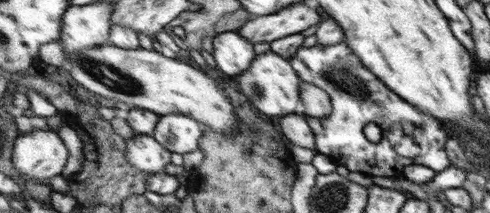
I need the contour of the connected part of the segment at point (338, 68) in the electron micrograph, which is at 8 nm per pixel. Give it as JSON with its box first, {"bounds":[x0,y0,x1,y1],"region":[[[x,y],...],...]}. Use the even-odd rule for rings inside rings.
{"bounds":[293,42,450,179],"region":[[[345,42],[337,46],[301,48],[293,58],[293,68],[297,68],[303,80],[327,91],[331,97],[332,113],[328,117],[315,118],[307,114],[305,117],[315,133],[318,152],[335,160],[337,165],[353,172],[394,179],[403,175],[407,164],[425,165],[437,173],[450,165],[445,153],[445,140],[448,138],[442,120],[423,112],[389,89]],[[371,122],[381,128],[378,143],[370,142],[365,136],[365,126]]]}

